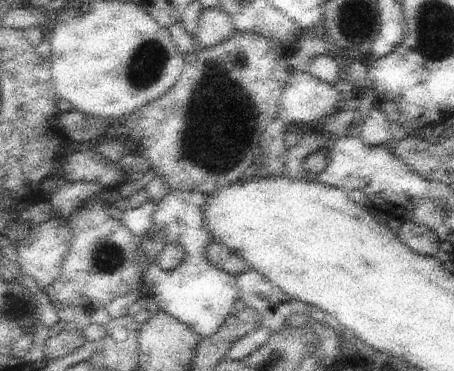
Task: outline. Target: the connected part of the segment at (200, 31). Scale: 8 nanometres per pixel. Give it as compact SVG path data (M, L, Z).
M205 9L195 35L195 51L210 49L237 34L232 18L223 9Z

